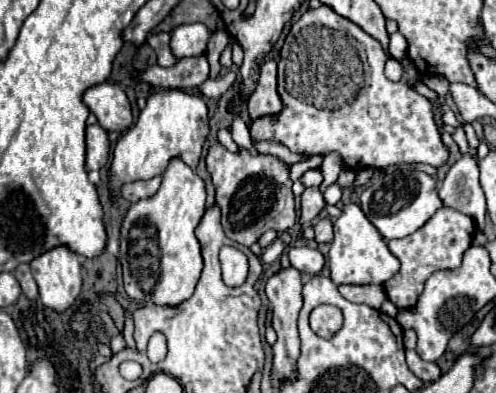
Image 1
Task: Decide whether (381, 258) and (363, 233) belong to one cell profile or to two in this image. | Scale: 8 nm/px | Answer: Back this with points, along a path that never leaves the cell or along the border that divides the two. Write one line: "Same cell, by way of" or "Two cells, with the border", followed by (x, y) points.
Same cell, by way of (382, 249)

